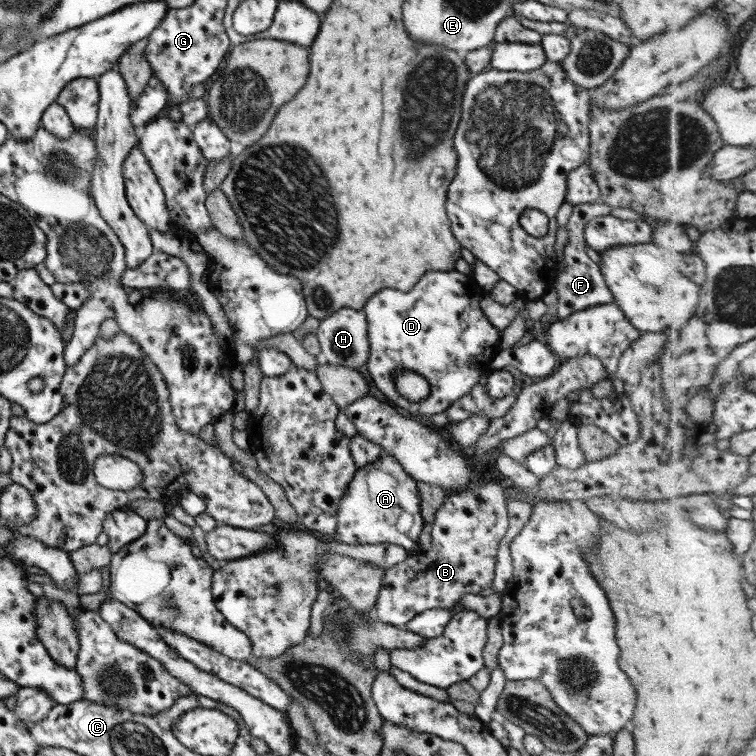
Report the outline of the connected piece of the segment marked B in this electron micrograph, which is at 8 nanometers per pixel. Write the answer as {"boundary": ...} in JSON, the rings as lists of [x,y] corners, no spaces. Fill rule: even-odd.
{"boundary":[[[480,481],[475,488],[465,491],[449,491],[443,505],[437,509],[431,522],[431,548],[419,550],[405,558],[400,564],[383,573],[381,588],[373,606],[373,616],[379,622],[399,628],[419,614],[429,609],[456,609],[460,596],[476,594],[492,586],[494,563],[499,540],[505,535],[508,526],[506,498],[508,485],[505,482]]]}

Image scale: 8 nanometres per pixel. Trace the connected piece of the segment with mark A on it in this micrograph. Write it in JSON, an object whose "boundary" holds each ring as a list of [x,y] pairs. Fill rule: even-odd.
{"boundary":[[[382,452],[375,462],[360,466],[349,481],[345,494],[341,496],[337,510],[334,539],[346,545],[397,545],[405,551],[418,545],[417,539],[423,527],[419,512],[419,491],[414,481],[389,453]]]}

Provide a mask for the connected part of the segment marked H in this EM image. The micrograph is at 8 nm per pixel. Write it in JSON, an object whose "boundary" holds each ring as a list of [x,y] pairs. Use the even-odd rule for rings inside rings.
{"boundary":[[[336,310],[319,321],[314,335],[323,362],[352,369],[366,364],[369,347],[365,315],[361,310]]]}

